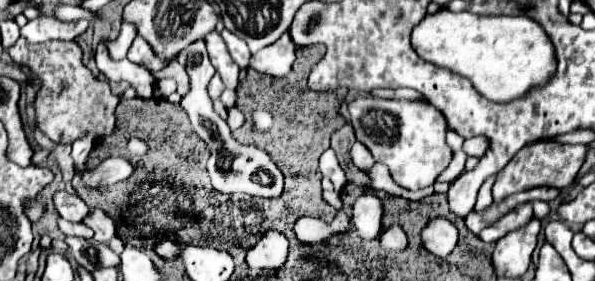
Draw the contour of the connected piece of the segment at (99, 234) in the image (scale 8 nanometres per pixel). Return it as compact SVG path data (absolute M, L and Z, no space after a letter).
M95 210L93 214L89 214L85 220L83 220L89 228L93 228L95 232L95 240L99 242L109 242L113 236L115 236L115 224L113 220L103 212L103 210Z

